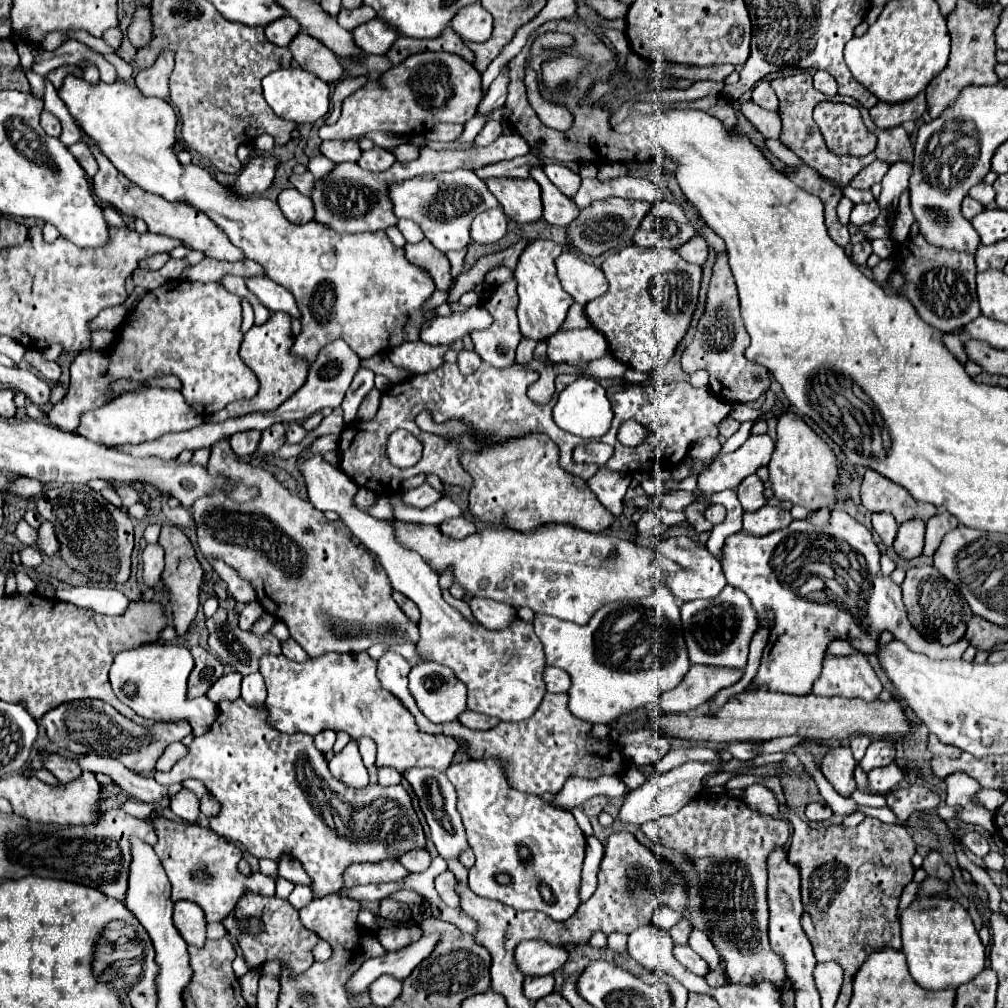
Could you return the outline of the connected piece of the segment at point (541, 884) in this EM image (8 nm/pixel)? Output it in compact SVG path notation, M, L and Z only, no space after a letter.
M463 761L451 765L445 775L457 791L457 809L467 829L469 847L475 853L475 865L469 869L469 889L479 897L497 899L513 909L543 911L555 921L569 919L579 907L581 865L585 857L585 835L571 811L553 807L537 795L527 795L509 787L499 761Z

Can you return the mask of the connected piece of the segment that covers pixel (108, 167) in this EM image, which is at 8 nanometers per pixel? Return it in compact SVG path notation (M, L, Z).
M83 135L83 141L87 141L91 145L91 151L95 153L95 159L99 163L99 171L93 177L93 191L101 201L111 203L113 207L117 207L123 215L133 217L133 219L143 219L149 227L151 233L161 233L167 237L175 237L181 239L185 247L191 247L195 251L203 251L207 257L211 259L221 259L221 261L239 261L243 259L243 251L237 249L229 237L199 209L195 209L189 203L171 203L159 195L151 195L143 189L139 189L135 183L131 183L121 171L117 171L91 143L91 139L87 135Z

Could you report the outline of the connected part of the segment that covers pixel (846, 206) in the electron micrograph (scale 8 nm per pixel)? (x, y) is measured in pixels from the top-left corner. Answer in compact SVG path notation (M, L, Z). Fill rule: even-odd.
M843 197L843 199L839 201L839 207L837 207L837 219L839 219L843 225L847 225L847 223L849 223L851 207L853 207L853 203L851 203L847 197Z

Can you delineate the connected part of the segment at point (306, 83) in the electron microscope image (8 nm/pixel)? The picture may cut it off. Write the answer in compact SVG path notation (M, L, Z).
M301 67L279 69L279 71L273 71L271 75L267 75L263 79L263 95L265 95L265 101L269 103L269 107L281 119L289 119L299 125L315 123L317 119L323 119L329 111L329 85Z

